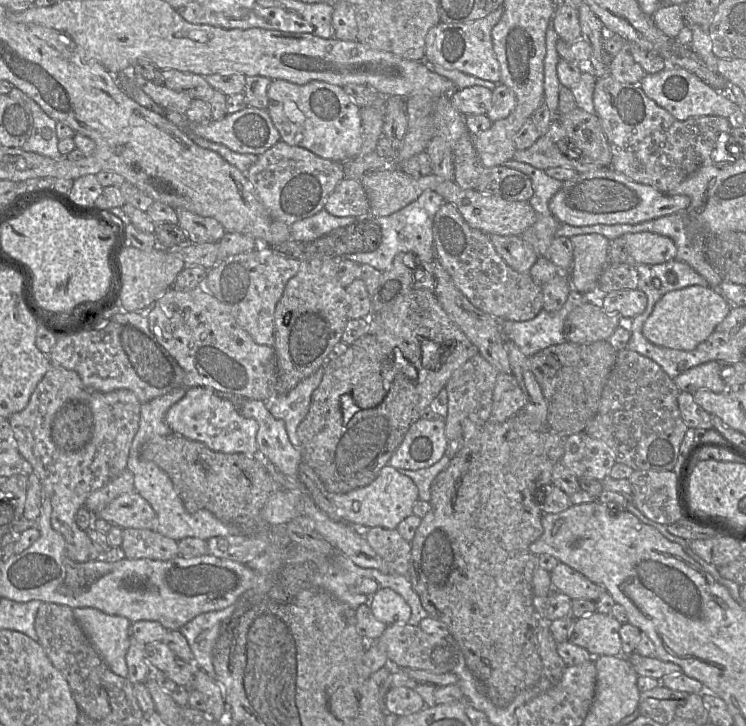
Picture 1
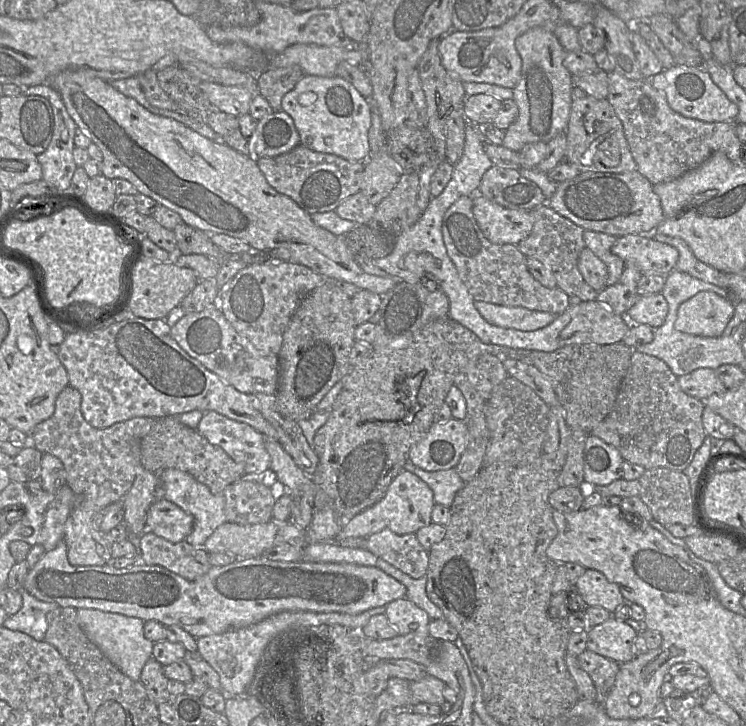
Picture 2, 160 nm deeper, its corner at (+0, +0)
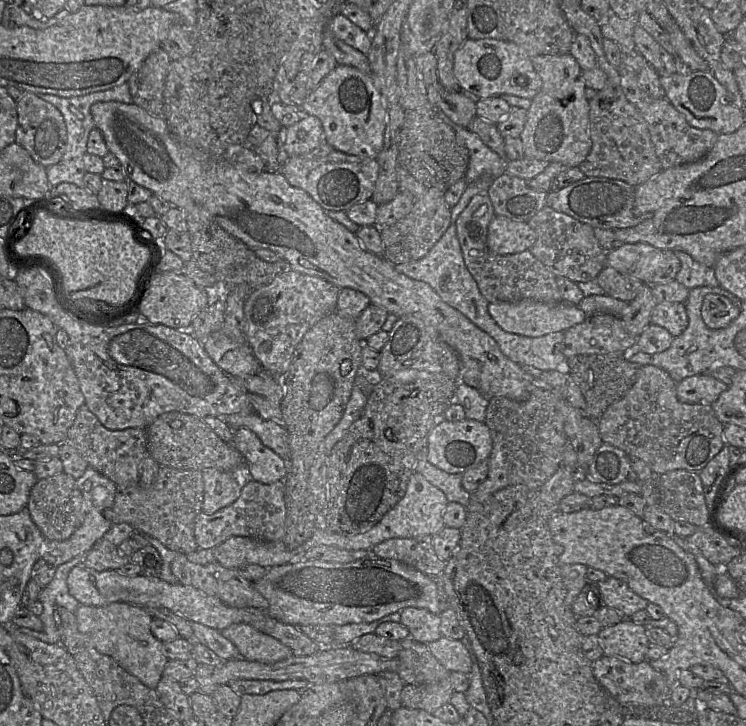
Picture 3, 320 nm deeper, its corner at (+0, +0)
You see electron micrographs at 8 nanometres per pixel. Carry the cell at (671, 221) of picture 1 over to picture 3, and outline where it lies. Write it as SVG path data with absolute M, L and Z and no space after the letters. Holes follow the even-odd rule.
M673 250L673 253L680 261L680 270L675 278L677 282L688 289L720 286L713 267L697 262L686 252Z

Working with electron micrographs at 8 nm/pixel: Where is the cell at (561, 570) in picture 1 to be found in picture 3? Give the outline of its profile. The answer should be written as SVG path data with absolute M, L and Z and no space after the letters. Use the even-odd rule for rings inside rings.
M615 577L597 583L602 604L613 608L629 619L634 613L646 610L649 601L634 593L629 586Z

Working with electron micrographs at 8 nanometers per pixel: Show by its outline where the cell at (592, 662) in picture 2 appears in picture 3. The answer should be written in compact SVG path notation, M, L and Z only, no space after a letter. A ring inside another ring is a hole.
M602 656L592 663L592 670L599 684L623 705L668 705L671 689L665 675L653 668L648 660L632 663L622 659Z

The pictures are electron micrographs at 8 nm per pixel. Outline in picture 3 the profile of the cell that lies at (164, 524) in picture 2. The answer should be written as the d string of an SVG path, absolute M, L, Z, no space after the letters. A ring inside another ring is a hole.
M244 481L240 496L232 504L214 512L201 512L195 519L195 540L199 549L213 549L233 536L246 536L262 541L282 541L285 537L285 484Z

